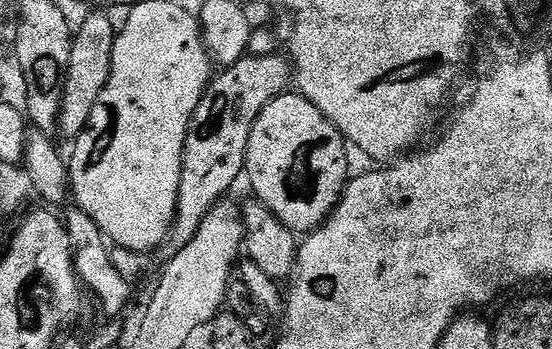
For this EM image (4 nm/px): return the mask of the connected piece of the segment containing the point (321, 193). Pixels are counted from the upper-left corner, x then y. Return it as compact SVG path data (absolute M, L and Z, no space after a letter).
M283 93L262 108L254 121L249 144L246 145L243 174L246 179L248 177L248 183L256 194L253 196L262 205L266 205L266 209L270 209L270 213L282 225L286 225L286 229L297 233L311 233L324 224L324 220L332 214L332 210L344 196L344 188L350 178L347 150L349 148L344 136L315 105L299 93Z

